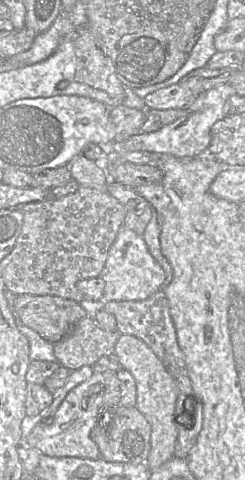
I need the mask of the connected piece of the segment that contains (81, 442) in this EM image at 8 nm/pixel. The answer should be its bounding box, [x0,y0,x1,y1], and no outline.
[24,371,120,460]

